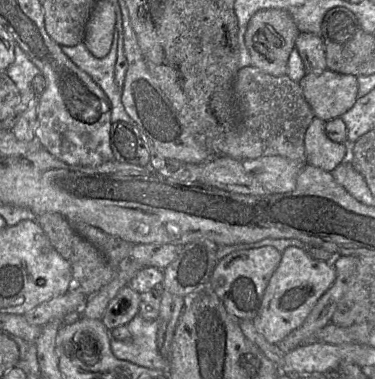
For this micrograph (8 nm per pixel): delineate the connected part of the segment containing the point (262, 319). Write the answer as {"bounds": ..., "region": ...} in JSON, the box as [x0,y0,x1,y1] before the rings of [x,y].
{"bounds":[252,247,336,344],"region":[[[287,247],[281,252],[279,266],[265,289],[258,315],[252,320],[258,333],[276,344],[298,328],[309,315],[318,299],[333,285],[336,271],[331,263],[311,257],[304,249]]]}

